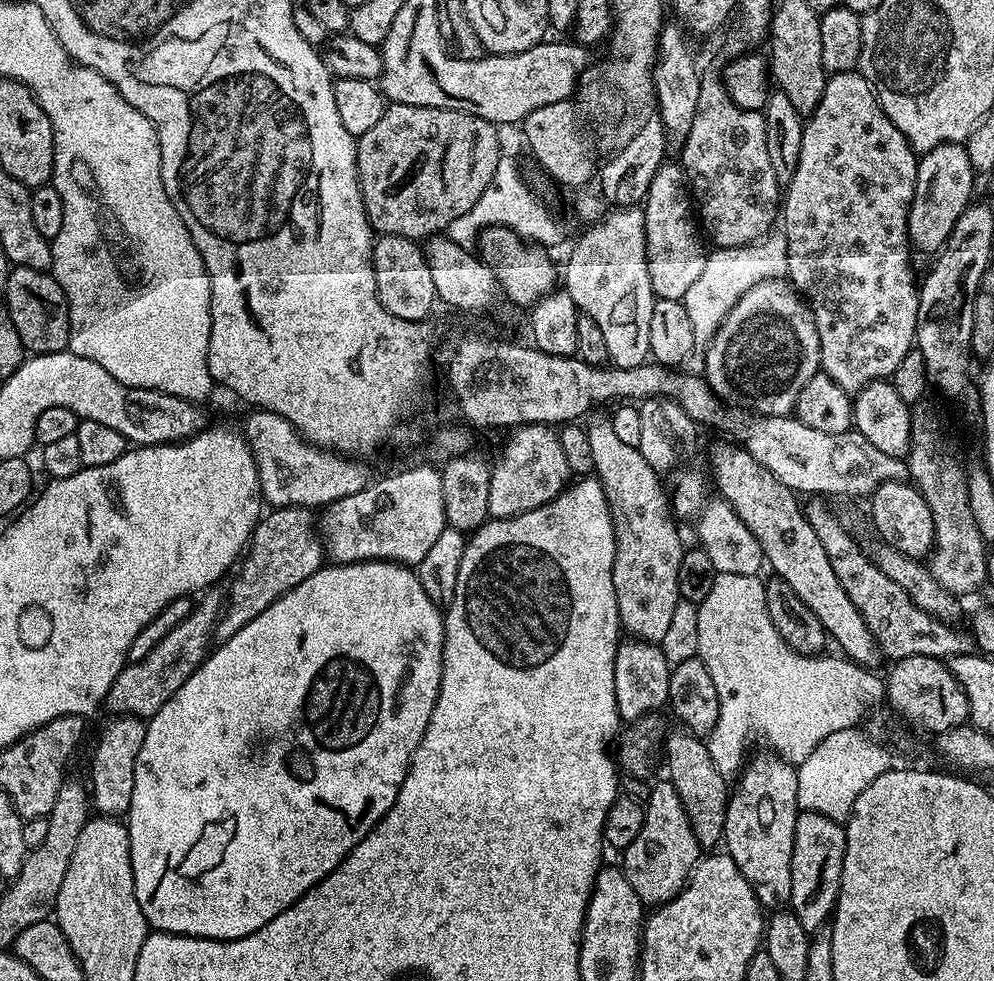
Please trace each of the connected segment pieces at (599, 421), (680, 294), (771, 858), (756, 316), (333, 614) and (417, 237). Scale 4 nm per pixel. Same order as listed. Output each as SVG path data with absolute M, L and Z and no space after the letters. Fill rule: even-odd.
M604 410L593 411L587 417L586 431L593 455L594 476L604 486L612 524L616 527L612 577L620 627L637 641L659 644L673 621L676 604L681 601L678 566L686 544L680 541L669 497L660 486L661 477L638 448L618 439L611 415Z
M677 163L660 164L642 201L647 269L650 270L651 288L659 300L683 299L686 291L702 274L708 253L683 178L683 169Z
M771 750L760 752L749 759L739 773L736 786L731 789L728 797L728 813L725 818L723 847L727 855L734 858L738 870L752 883L758 902L765 909L780 910L788 904L790 898L790 862L794 850L794 826L798 809L798 778L796 768L787 764L782 757Z
M784 278L760 282L754 290L746 290L702 352L702 375L716 395L721 398L741 396L761 417L789 415L795 409L798 394L818 371L820 347L812 311Z
M363 560L357 564L332 562L327 566L321 566L314 574L310 574L306 582L298 582L294 590L282 594L282 598L278 598L269 608L262 610L262 614L258 614L254 622L242 626L238 634L223 641L219 647L220 649L217 652L215 649L196 673L180 687L178 694L174 694L174 698L170 698L170 702L166 702L166 706L162 706L162 710L158 710L147 721L146 738L142 738L142 750L138 750L138 758L134 766L134 794L130 798L126 823L130 838L130 862L134 874L134 890L138 898L138 906L142 906L142 914L148 919L149 925L155 931L171 932L174 936L197 936L203 940L237 940L262 930L266 922L278 918L282 910L298 902L298 898L302 898L313 886L327 878L346 859L348 852L354 850L354 846L358 846L358 842L362 842L366 834L370 834L370 830L390 810L390 806L394 806L394 798L398 798L398 790L406 778L414 750L418 750L418 742L422 742L422 734L426 734L426 726L430 722L430 714L438 698L438 690L442 682L442 658L444 657L444 617L438 605L430 602L430 598L426 598L426 590L422 590L422 582L411 567L390 560Z
M389 103L378 123L356 140L356 177L360 183L360 200L373 233L423 242L447 230L454 218L466 214L466 210L482 198L482 190L490 186L490 178L494 178L494 170L498 170L502 149L496 132L499 132L497 125L474 114Z

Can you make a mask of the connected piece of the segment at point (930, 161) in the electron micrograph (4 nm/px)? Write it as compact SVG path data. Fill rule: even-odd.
M943 144L923 153L916 165L914 198L908 215L908 242L920 252L939 253L954 230L958 218L973 203L972 187L978 179L970 166L970 154L964 144Z

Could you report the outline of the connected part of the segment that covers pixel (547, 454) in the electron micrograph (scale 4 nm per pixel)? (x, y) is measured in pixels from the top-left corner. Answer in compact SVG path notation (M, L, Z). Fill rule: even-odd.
M521 424L507 433L508 441L500 448L496 456L496 464L491 465L489 517L505 520L523 512L534 510L538 506L548 504L563 492L570 483L570 473L566 464L566 457L562 454L562 443L559 442L560 433L555 427L547 424Z

